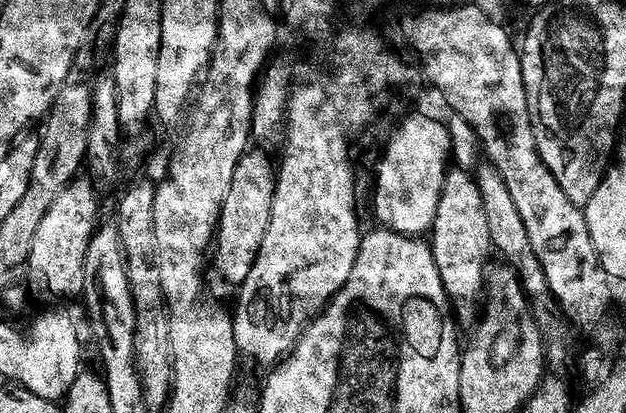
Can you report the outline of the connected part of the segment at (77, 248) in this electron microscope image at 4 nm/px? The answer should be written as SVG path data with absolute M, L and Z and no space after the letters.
M76 176L71 179L62 192L49 204L49 212L45 212L45 217L41 219L41 224L37 227L36 234L33 235L33 248L29 248L26 269L31 269L31 278L43 290L48 290L51 294L56 294L59 298L71 298L82 295L83 292L83 261L85 252L89 248L89 240L95 234L97 221L95 217L99 214L99 202L95 199L95 190L91 187L90 177Z

